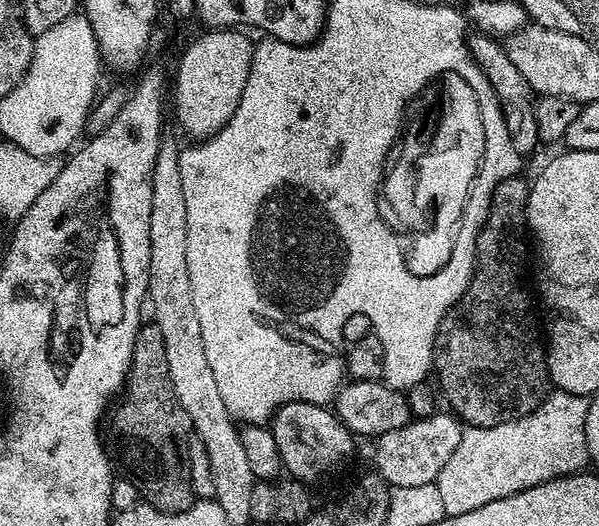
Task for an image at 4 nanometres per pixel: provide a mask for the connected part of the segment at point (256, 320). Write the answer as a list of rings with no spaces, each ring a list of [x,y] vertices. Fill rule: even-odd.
[[[263,38],[255,44],[255,53],[251,59],[251,69],[249,78],[245,82],[245,90],[241,94],[241,102],[237,102],[237,110],[225,122],[225,126],[218,134],[205,140],[192,143],[192,148],[184,147],[179,154],[181,162],[181,186],[185,189],[185,222],[187,223],[187,249],[185,258],[189,266],[189,286],[193,286],[193,306],[197,310],[197,322],[201,322],[201,342],[205,342],[205,358],[209,358],[209,370],[213,370],[213,378],[217,378],[217,391],[221,394],[221,402],[225,402],[225,410],[236,422],[244,425],[266,425],[271,420],[274,413],[283,404],[293,403],[295,400],[304,400],[306,403],[330,405],[334,401],[341,385],[345,380],[345,356],[339,352],[339,344],[344,343],[343,327],[345,322],[353,314],[365,314],[369,318],[372,329],[377,333],[379,341],[384,348],[388,349],[392,357],[400,356],[403,359],[403,368],[407,372],[416,372],[423,376],[426,372],[432,371],[435,363],[435,335],[439,329],[439,323],[443,320],[443,315],[453,305],[458,304],[471,281],[471,274],[475,270],[475,257],[471,252],[455,252],[455,260],[451,260],[451,268],[443,272],[443,276],[435,276],[435,280],[411,280],[407,272],[403,272],[403,264],[399,264],[399,248],[395,248],[395,240],[387,236],[387,228],[379,224],[379,216],[375,216],[375,200],[371,200],[371,192],[375,192],[375,176],[379,176],[379,164],[383,164],[383,148],[363,148],[363,140],[359,140],[359,120],[327,120],[327,96],[311,96],[311,52],[295,52],[295,44],[290,48],[283,48],[285,42]]]

